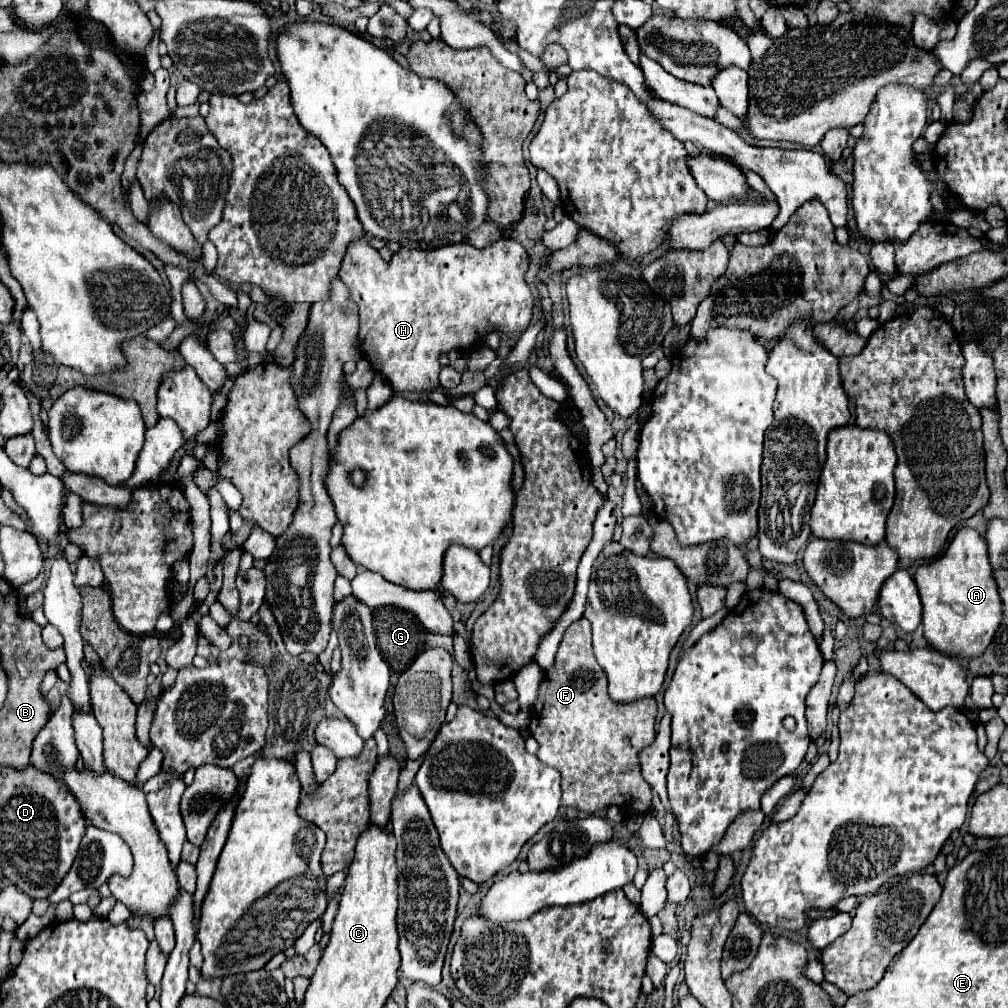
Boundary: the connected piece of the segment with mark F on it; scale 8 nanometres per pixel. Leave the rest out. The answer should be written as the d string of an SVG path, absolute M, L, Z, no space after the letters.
M589 620L573 622L555 654L555 670L545 674L529 732L539 742L537 758L561 774L561 802L581 812L619 806L627 814L647 814L653 804L651 786L641 774L639 752L655 740L655 698L617 704L607 694L605 672L593 658Z

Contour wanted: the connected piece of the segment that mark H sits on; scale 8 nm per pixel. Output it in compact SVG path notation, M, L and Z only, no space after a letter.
M505 236L487 248L475 248L471 244L453 244L435 250L401 248L389 262L381 260L367 238L361 238L349 244L339 278L349 288L349 298L359 310L359 344L363 358L389 380L395 392L407 392L437 388L441 358L451 350L469 350L477 342L483 342L491 332L497 332L503 338L521 338L531 326L535 308L531 288L525 282L527 270L527 250Z

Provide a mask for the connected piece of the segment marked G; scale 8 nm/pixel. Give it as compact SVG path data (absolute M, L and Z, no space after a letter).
M381 606L373 610L373 624L385 662L391 668L407 668L425 642L425 628L417 616L395 606Z

